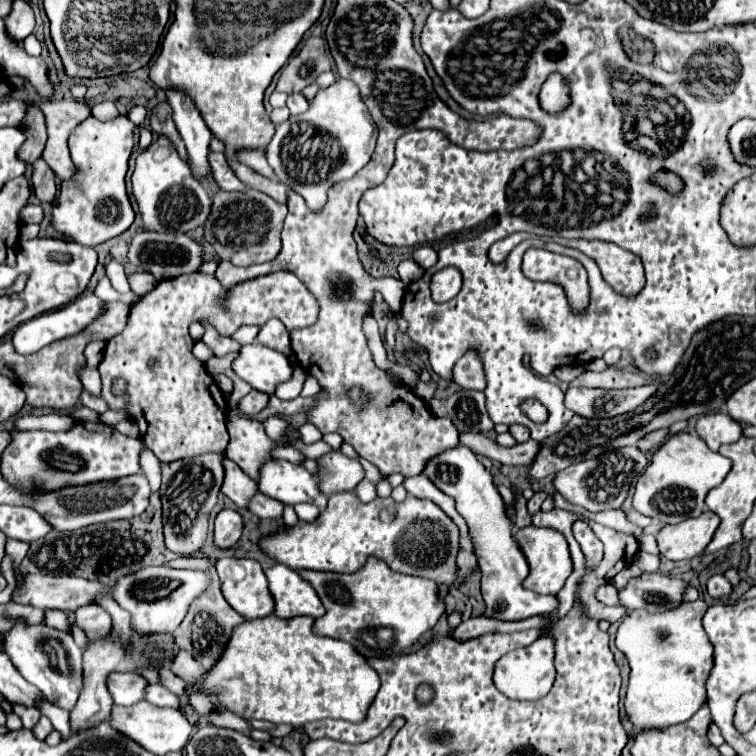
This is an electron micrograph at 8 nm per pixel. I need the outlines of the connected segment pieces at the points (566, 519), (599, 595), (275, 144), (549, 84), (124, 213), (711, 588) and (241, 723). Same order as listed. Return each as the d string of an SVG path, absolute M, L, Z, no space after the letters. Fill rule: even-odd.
M552 509L552 511L548 511L548 513L538 511L538 513L532 515L532 523L534 523L536 527L552 527L552 529L560 531L560 533L566 537L566 541L568 541L568 545L570 545L570 551L578 551L578 549L574 549L576 541L574 541L574 537L570 535L570 533L572 533L572 523L574 523L576 519L582 519L582 517L578 517L578 515L570 513L570 511L562 511L562 509Z
M612 583L600 585L600 587L596 589L596 599L598 599L600 603L606 603L606 605L620 605L620 603L616 601L616 587L614 587Z
M338 79L334 85L320 89L304 115L292 115L276 127L266 147L266 157L278 181L304 197L308 209L320 211L332 185L354 177L372 157L376 145L376 123L360 97L356 83Z
M552 73L540 91L540 107L546 113L562 113L570 105L570 87L560 73Z
M118 115L112 121L98 121L98 119L86 119L82 121L70 135L68 147L72 153L72 161L78 169L78 175L74 181L62 181L62 191L54 207L54 219L52 225L62 235L88 245L96 247L122 231L126 231L134 221L134 211L130 207L126 189L124 189L124 177L128 171L128 159L134 147L134 129L136 125L126 117ZM108 203L108 213L116 213L110 219L104 219L102 207Z
M712 575L710 579L708 579L708 595L710 597L714 597L714 599L718 599L718 597L722 597L722 595L732 595L732 587L730 587L730 583L726 581L726 577L724 575Z
M228 709L212 713L208 719L210 719L216 727L228 727L228 729L240 731L240 733L244 733L244 735L250 735L250 725L248 725L248 721L244 721L244 719L236 717L236 715L234 715L234 713L230 713Z

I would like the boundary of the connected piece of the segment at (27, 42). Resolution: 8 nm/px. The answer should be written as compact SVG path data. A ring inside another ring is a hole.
M34 34L29 35L24 41L24 49L31 56L40 56L42 52L42 44Z

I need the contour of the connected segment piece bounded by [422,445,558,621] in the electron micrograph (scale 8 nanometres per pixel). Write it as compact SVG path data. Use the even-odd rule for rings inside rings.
M464 445L444 449L424 465L422 475L426 475L440 491L456 499L456 511L470 527L474 555L482 573L480 591L486 603L484 615L500 621L520 621L534 615L554 613L558 609L556 595L538 595L534 591L526 591L522 585L522 581L528 577L528 563L520 545L512 539L514 523L506 513L492 473L476 459L476 455Z

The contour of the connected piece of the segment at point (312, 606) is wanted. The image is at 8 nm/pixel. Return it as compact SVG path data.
M276 565L266 571L270 593L276 601L276 617L292 619L298 615L322 617L326 613L322 601L318 599L312 585L308 585L300 575L284 565Z

